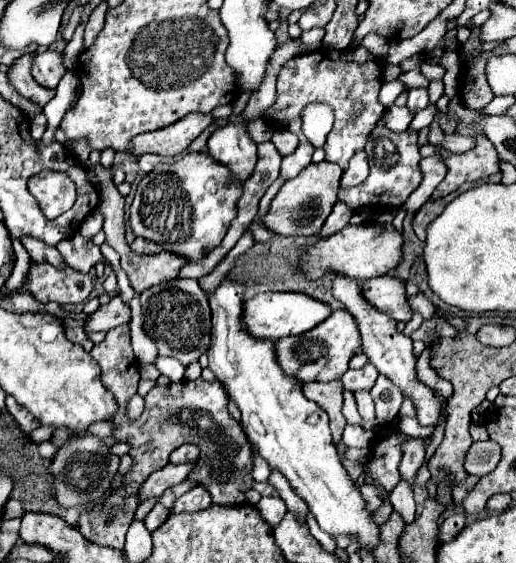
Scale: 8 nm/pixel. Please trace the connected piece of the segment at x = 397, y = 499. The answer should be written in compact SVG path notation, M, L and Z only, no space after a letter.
M400 478L400 484L390 492L390 502L392 502L392 508L404 518L404 522L410 524L414 520L416 504L414 504L412 488L410 484L406 484L406 480Z

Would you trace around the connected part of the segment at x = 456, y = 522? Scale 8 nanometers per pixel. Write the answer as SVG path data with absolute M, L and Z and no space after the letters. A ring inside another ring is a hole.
M454 513L448 517L438 530L438 537L443 542L451 541L466 525L464 514Z

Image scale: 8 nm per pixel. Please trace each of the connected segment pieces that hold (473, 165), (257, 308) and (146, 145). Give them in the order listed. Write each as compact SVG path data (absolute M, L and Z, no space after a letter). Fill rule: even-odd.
M474 134L476 148L464 152L464 154L454 154L442 146L436 146L436 154L442 158L446 164L448 172L444 180L438 184L430 200L438 200L450 192L454 192L460 184L464 182L474 182L480 178L486 178L490 174L496 174L500 168L500 158L490 144L490 140L484 134Z
M264 292L264 294L256 294L254 298L246 300L244 310L246 310L244 322L250 334L254 334L256 338L278 340L282 336L308 332L310 328L326 320L332 308L322 304L320 300L314 300L312 296L302 296L300 292Z
M190 114L178 120L178 124L170 124L166 128L138 134L134 138L134 154L160 154L160 156L178 156L186 152L192 140L212 124L212 114Z

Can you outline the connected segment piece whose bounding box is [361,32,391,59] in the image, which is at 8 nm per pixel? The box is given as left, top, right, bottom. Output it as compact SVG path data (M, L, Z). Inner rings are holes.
M373 32L368 34L361 42L361 45L369 49L377 58L385 59L390 47L390 40L383 38Z

